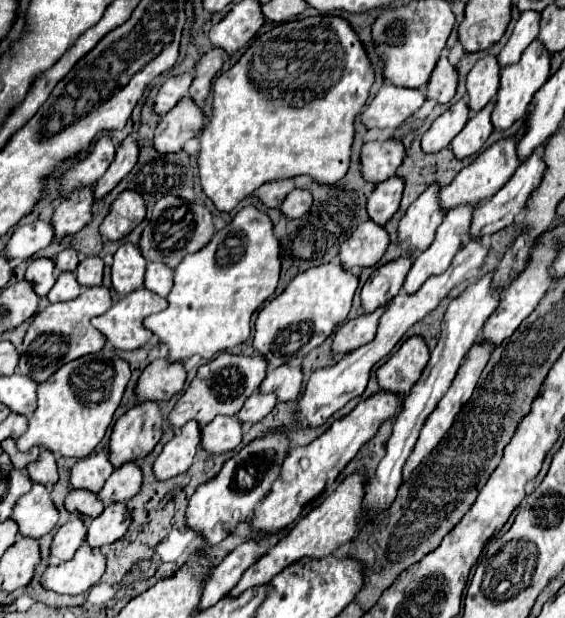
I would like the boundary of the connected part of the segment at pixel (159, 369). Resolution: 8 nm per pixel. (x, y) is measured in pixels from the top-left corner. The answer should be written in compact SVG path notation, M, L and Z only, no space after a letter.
M167 357L155 359L143 371L135 391L139 401L169 401L185 385L187 371L181 361L169 361Z

